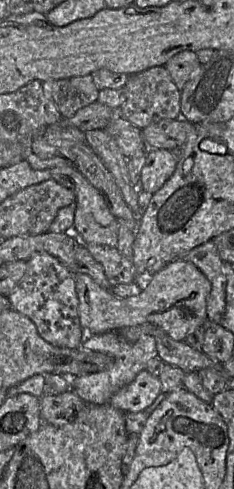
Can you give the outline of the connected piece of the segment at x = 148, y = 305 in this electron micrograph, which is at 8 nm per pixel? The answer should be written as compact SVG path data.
M183 258L171 261L150 278L137 276L135 282L141 286L141 293L124 299L100 287L86 274L73 275L80 325L87 335L151 324L164 330L173 340L184 341L197 327L207 324L207 298L211 283L194 264Z

